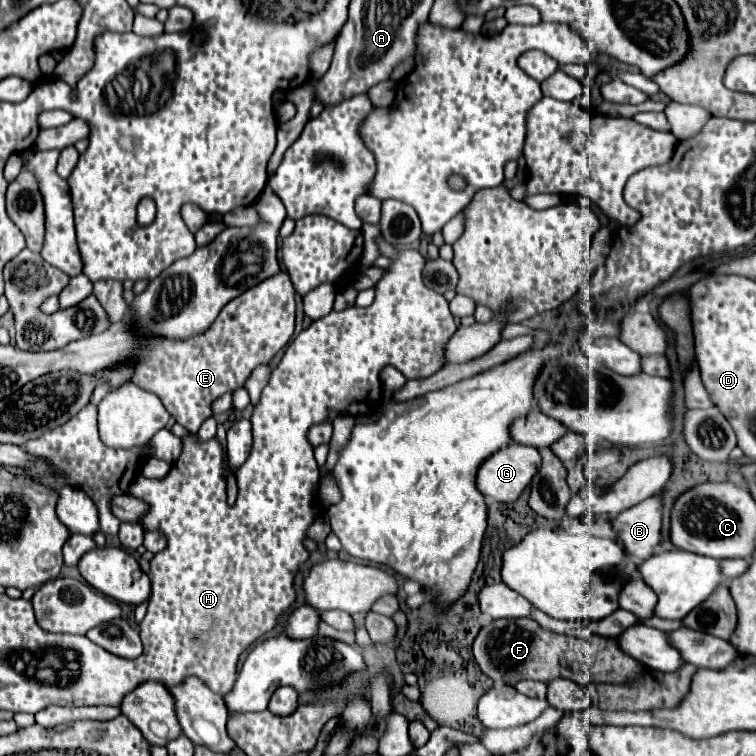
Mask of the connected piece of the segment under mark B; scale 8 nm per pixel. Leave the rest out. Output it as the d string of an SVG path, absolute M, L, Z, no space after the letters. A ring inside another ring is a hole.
M658 492L612 520L612 526L618 532L618 542L638 560L652 558L654 548L662 542L662 500L664 492Z

